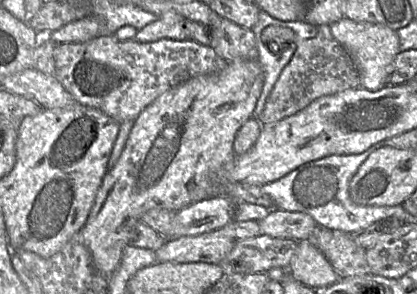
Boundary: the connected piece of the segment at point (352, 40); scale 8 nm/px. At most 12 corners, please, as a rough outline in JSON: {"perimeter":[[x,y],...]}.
{"perimeter":[[347,17],[332,23],[360,86],[385,86],[398,32]]}

